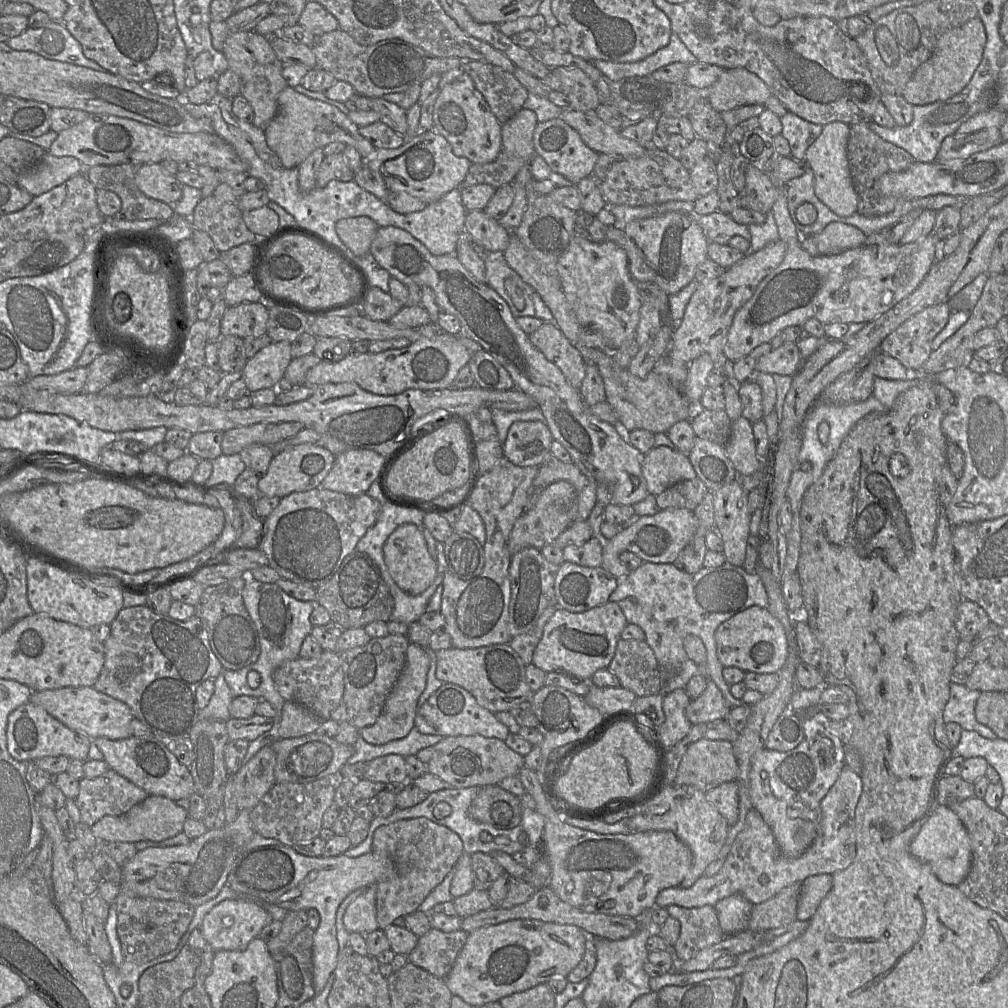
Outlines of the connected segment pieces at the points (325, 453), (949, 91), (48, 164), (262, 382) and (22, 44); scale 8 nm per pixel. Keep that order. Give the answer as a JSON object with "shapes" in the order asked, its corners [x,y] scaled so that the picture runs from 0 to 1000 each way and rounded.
{"shapes":[[[[308,439],[285,443],[273,449],[264,470],[256,478],[258,491],[281,494],[291,488],[302,488],[316,482],[324,472],[332,456],[325,445]]],[[[971,16],[933,36],[924,57],[915,63],[898,84],[895,95],[905,104],[938,99],[952,92],[972,63],[979,41],[977,26]]],[[[46,150],[34,166],[18,172],[17,183],[32,194],[38,194],[82,171],[82,167],[74,156],[57,156]]],[[[270,339],[245,356],[240,375],[247,389],[261,385],[275,386],[275,381],[290,356],[288,345],[288,339]]],[[[51,20],[40,28],[28,27],[19,36],[10,38],[5,43],[14,50],[35,52],[50,60],[106,70],[83,55],[80,44],[62,22]]]]}

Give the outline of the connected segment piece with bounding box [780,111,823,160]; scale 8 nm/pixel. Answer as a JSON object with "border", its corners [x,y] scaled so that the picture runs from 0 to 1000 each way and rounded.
{"border":[[[781,110],[774,118],[776,121],[775,133],[784,144],[784,156],[799,159],[801,147],[813,136],[816,124],[804,121],[784,110]]]}

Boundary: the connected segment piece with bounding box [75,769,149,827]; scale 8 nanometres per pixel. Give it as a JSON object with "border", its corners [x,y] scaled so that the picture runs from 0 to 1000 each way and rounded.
{"border":[[[111,763],[103,768],[89,773],[82,771],[78,774],[78,788],[74,793],[81,815],[89,820],[104,810],[120,810],[132,800],[143,795],[148,788],[132,778]]]}

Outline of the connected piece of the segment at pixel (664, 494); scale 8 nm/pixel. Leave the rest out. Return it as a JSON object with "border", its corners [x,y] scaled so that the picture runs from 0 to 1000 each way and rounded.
{"border":[[[689,473],[670,478],[649,492],[654,505],[682,504],[688,507],[701,486],[699,480]]]}

